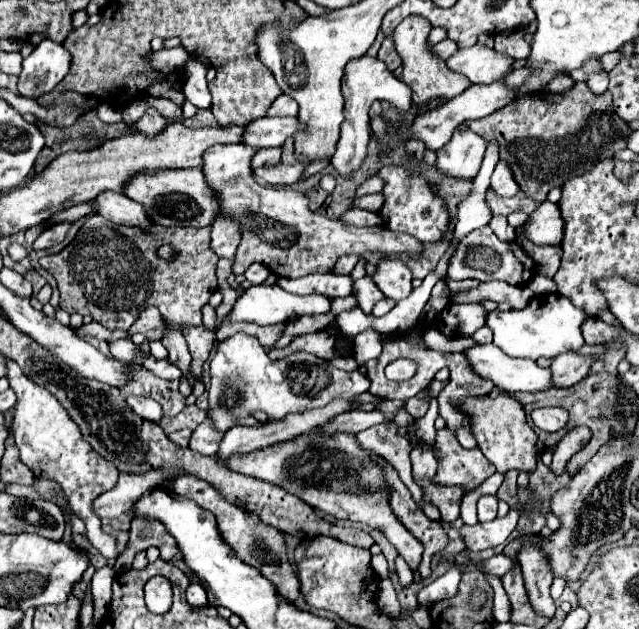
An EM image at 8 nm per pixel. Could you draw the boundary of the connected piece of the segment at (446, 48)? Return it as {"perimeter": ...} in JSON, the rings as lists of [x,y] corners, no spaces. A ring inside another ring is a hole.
{"perimeter":[[[449,38],[443,40],[443,42],[439,42],[439,44],[435,44],[433,48],[435,48],[437,56],[441,56],[443,60],[447,60],[449,56],[453,56],[457,52],[457,44],[453,44],[453,40],[449,40]]]}

